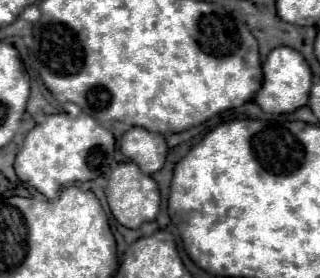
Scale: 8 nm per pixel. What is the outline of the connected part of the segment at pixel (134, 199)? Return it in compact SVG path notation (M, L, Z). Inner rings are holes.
M121 162L109 176L107 188L105 188L105 196L109 202L109 208L115 216L115 220L127 228L139 228L143 222L151 222L155 220L157 212L159 212L159 188L157 182L143 174L135 162Z

